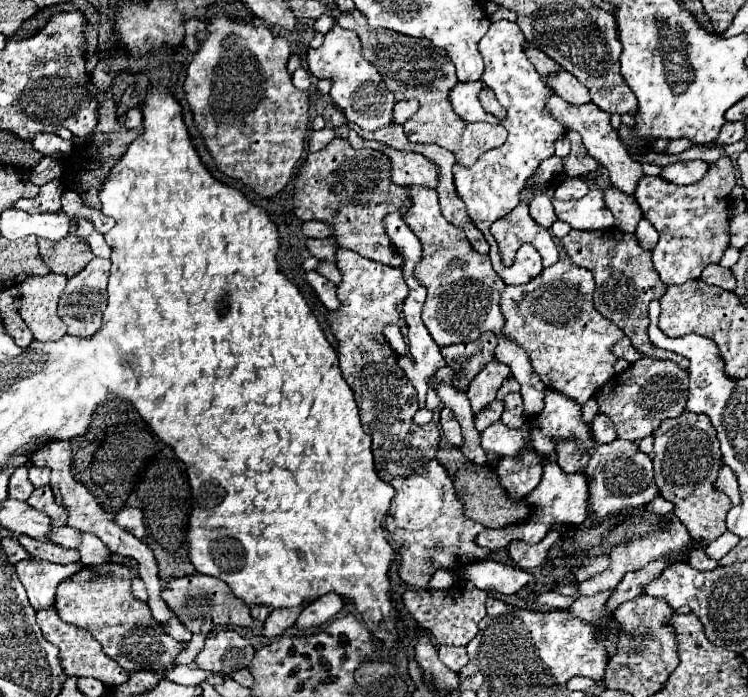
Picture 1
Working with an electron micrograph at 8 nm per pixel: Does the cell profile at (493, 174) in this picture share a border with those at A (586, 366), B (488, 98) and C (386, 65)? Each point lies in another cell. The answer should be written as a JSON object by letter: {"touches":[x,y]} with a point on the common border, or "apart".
{"A":{"touches":[526,282]},"B":{"touches":[496,99]},"C":{"touches":[474,122]}}

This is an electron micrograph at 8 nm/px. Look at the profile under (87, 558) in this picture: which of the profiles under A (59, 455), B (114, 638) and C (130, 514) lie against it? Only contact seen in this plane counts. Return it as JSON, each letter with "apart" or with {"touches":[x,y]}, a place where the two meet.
{"A":{"touches":[99,540]},"B":{"touches":[96,564]},"C":"apart"}

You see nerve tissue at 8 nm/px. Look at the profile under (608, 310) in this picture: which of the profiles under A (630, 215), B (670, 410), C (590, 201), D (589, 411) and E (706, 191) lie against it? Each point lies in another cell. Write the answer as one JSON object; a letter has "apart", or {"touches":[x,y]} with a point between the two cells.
{"A":{"touches":[622,230]},"B":{"touches":[666,359]},"C":{"touches":[592,229]},"D":"apart","E":{"touches":[656,270]}}

